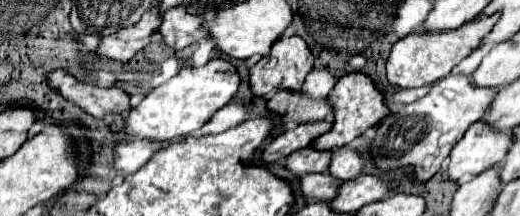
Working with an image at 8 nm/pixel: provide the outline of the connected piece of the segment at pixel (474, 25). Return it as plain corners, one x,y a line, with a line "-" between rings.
484,17
480,21
468,21
460,29
454,29
454,33
436,33
432,37
420,37
420,33
412,33
396,41
386,63
388,83
400,89
412,89
432,85
444,79
464,57
468,57
480,45
480,41
492,31
494,25
496,17

